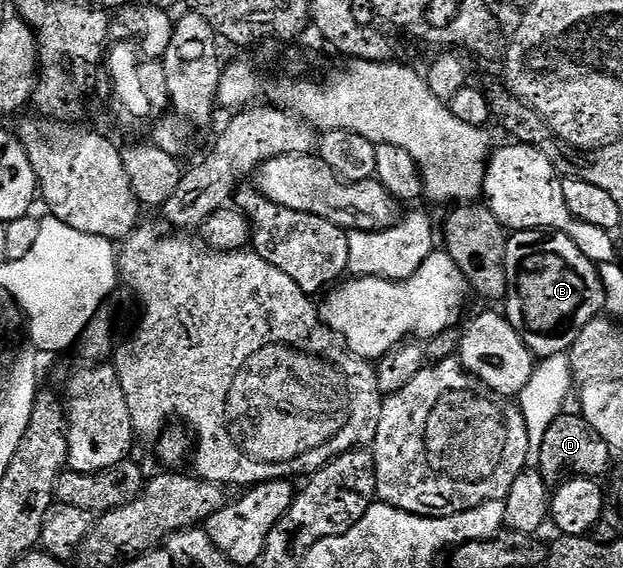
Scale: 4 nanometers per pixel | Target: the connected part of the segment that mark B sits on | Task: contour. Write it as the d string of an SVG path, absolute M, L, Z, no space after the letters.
M540 229L537 231L516 231L507 240L507 257L505 259L505 269L507 270L507 294L505 296L505 314L507 320L513 325L513 329L523 340L525 345L530 349L531 354L540 360L553 357L554 354L570 352L571 347L577 341L577 337L585 329L585 325L589 325L589 321L596 318L606 308L607 298L603 292L603 282L599 280L599 268L593 261L589 261L589 257L585 257L585 253L581 253L581 249L574 243L568 235L557 230Z

